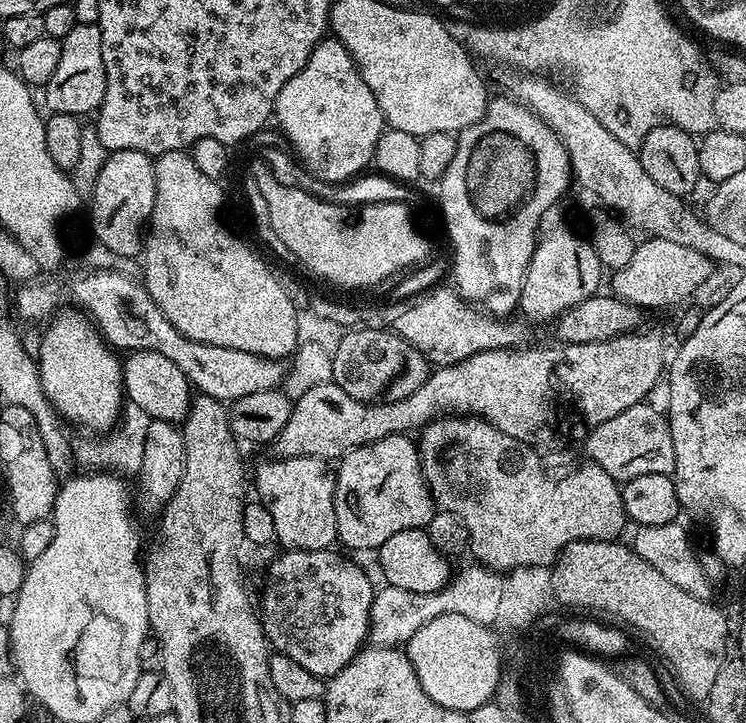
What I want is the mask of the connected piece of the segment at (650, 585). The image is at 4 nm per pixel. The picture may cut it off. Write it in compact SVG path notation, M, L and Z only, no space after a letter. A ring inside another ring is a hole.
M616 540L570 542L570 546L560 552L556 563L550 568L553 601L564 608L577 608L577 613L603 618L624 630L633 628L662 659L668 660L666 668L672 672L689 697L697 696L700 702L707 701L710 690L714 687L714 677L730 656L728 620L724 617L723 610L715 608L712 600L686 594L686 590L674 586L674 582L668 581L659 570L654 570L654 566L649 566L643 558L638 558L638 554L627 543L620 543Z

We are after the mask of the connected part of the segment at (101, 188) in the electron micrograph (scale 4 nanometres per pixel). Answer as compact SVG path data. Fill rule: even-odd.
M118 150L109 152L106 162L98 173L98 182L90 193L92 200L92 232L95 243L114 250L114 254L136 258L141 255L148 219L154 210L154 160L138 150Z

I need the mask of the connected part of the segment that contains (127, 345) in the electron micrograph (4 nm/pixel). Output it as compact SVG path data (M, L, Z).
M98 268L85 271L85 273L85 276L80 276L73 282L72 296L81 304L77 305L92 321L96 331L104 337L113 349L121 350L120 348L124 348L123 350L128 352L137 352L143 348L154 350L158 354L170 358L170 362L174 362L174 366L178 366L178 370L182 370L182 374L186 374L188 383L197 393L215 400L231 402L246 394L258 394L258 390L270 390L271 388L280 388L283 385L286 375L284 360L271 360L265 356L250 354L246 350L230 350L226 346L210 346L206 342L186 338L186 334L178 331L170 322L170 318L166 318L166 314L162 314L162 310L150 298L148 289L137 277L135 280L135 275L127 272L116 272L113 268Z

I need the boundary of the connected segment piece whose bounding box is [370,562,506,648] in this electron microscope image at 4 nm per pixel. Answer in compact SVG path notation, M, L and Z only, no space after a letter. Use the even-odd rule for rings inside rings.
M472 562L469 568L453 575L448 585L442 590L430 594L414 594L414 590L398 590L393 584L381 587L372 597L372 622L370 640L377 648L400 648L426 626L426 622L434 622L442 614L462 614L462 618L470 618L479 624L495 625L500 608L502 586L506 580L501 573L485 568L479 562Z

